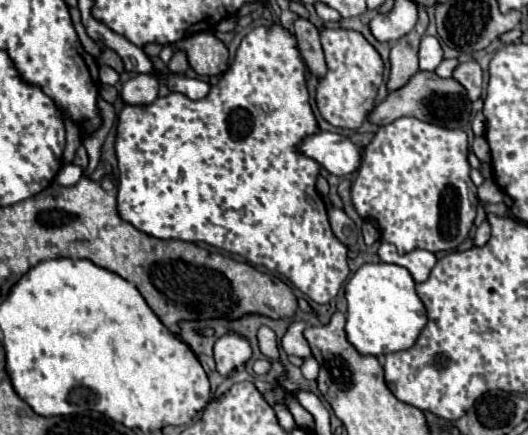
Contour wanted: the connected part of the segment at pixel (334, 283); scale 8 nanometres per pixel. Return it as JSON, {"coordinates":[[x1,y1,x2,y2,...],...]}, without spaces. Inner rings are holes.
{"coordinates":[[281,24,273,26,259,26,253,28,239,44,235,58,227,72,219,78,219,82,211,88,211,92,201,98,201,100,191,100,185,94,171,92,167,96,159,96,155,102,147,106,131,106,125,104,125,108,119,114,119,124,117,124,117,160,119,160,119,192,117,192,117,206,119,206,119,216,133,224,137,230,153,236,153,238,175,238,175,240,185,240,185,242,207,242,215,248,223,248,233,254,241,254,245,260,249,260,255,266,265,266,271,272,283,274,291,280,295,288,299,288,305,296,309,296,317,304,325,304,331,298,337,296,341,284,349,276,349,258,347,258,347,246,339,242,329,226,327,218,327,208,319,192,315,190,315,180,319,176,321,164,315,162,313,158,307,158,299,152,299,144,319,132,315,114,309,104,309,94,305,86,305,64,297,48,295,36,283,28]]}

